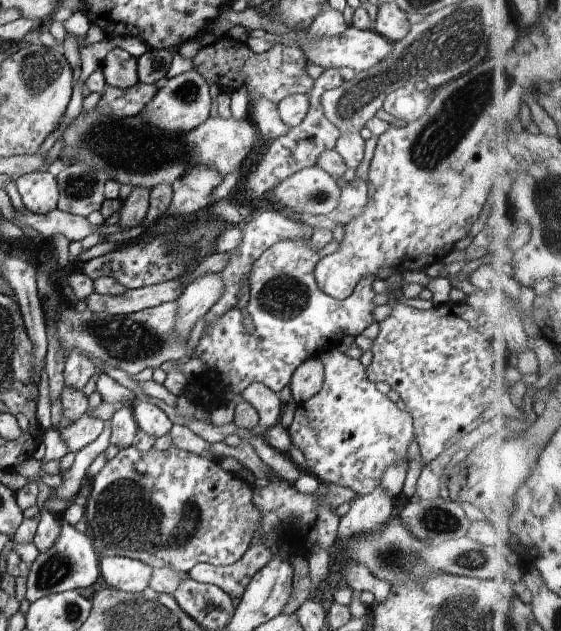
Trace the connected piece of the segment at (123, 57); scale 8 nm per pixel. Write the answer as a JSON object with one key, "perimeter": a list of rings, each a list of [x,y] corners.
{"perimeter":[[[121,48],[108,52],[100,68],[108,86],[129,88],[139,82],[137,57]]]}

